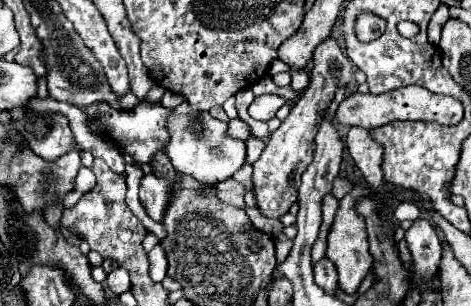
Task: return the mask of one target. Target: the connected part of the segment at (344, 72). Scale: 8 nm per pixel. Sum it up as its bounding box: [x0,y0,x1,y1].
[254,38,354,218]

